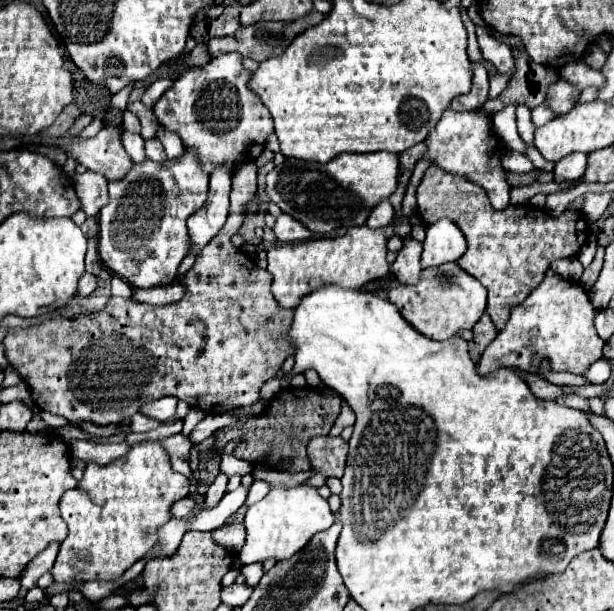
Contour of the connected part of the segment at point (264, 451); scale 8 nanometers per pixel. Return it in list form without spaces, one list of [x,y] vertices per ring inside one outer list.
[[[328,390],[328,392],[314,392],[314,394],[310,394],[310,398],[284,400],[284,402],[280,402],[278,406],[280,406],[280,410],[276,408],[276,404],[274,404],[274,408],[272,408],[272,404],[270,404],[270,408],[266,408],[266,412],[264,412],[262,416],[258,416],[256,420],[248,420],[246,424],[236,424],[236,426],[232,426],[232,428],[222,428],[222,430],[218,430],[218,432],[214,434],[214,438],[216,438],[216,440],[214,440],[214,446],[216,446],[218,450],[222,450],[230,440],[244,436],[246,442],[234,450],[234,456],[236,456],[236,458],[246,460],[246,462],[250,462],[250,464],[270,466],[270,468],[276,468],[276,462],[290,460],[290,464],[286,466],[288,472],[304,472],[304,470],[308,470],[308,468],[310,468],[310,462],[308,462],[308,458],[306,458],[306,444],[308,444],[310,438],[314,438],[314,436],[324,436],[324,434],[330,432],[332,424],[336,422],[338,414],[340,414],[342,398],[340,398],[336,392]]]

